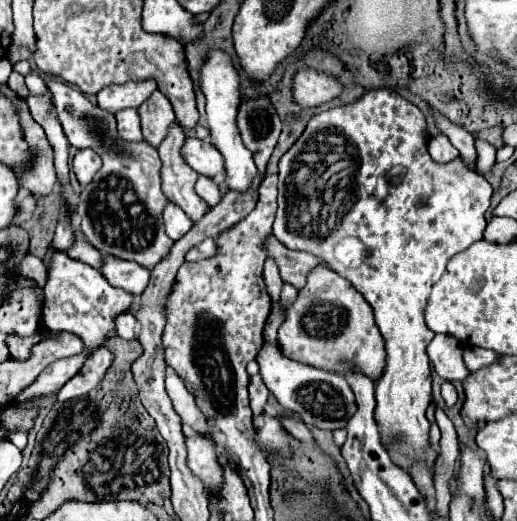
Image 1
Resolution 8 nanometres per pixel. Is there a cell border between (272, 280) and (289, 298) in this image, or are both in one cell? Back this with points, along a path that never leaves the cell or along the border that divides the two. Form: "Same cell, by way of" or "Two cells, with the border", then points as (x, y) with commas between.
Two cells, with the border (280, 301), (281, 289), (283, 288), (284, 282)

